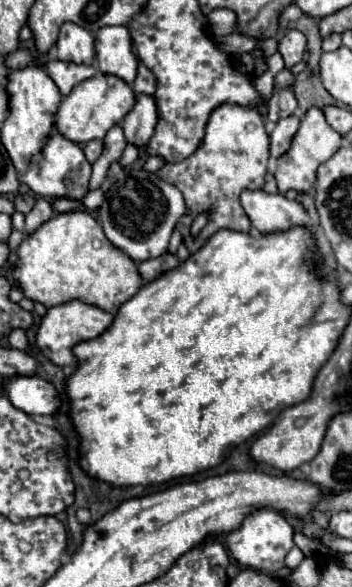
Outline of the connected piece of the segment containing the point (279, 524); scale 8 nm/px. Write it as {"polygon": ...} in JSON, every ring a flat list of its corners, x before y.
{"polygon":[[260,509,244,519,240,529,226,535,226,549,240,567,252,567,258,571,280,571,288,551,294,547,294,527,276,511]]}

